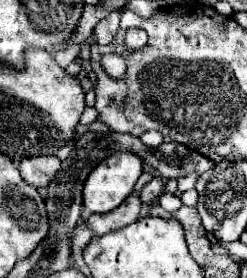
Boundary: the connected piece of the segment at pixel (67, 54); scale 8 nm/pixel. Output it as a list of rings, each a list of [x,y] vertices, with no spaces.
[[[78,46],[60,49],[56,52],[56,62],[65,69],[68,65],[70,65],[70,62],[78,56],[78,54],[80,54],[80,48],[78,48]]]

